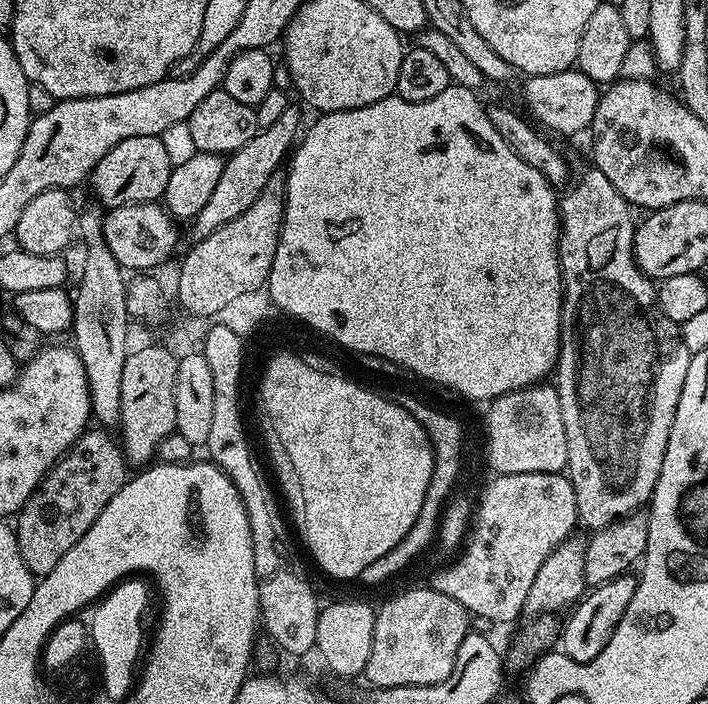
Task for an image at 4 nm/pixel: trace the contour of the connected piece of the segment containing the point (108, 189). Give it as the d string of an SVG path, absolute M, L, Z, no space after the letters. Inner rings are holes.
M161 137L126 138L126 142L118 142L118 146L114 146L114 150L110 150L102 162L98 162L92 171L90 185L92 184L97 198L101 200L99 203L105 209L117 208L123 204L147 204L163 197L173 167Z

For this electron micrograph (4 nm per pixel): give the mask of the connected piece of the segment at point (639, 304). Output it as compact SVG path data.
M588 166L588 169L581 174L580 181L574 184L558 200L560 273L564 279L564 297L560 307L560 353L554 369L554 387L558 394L558 402L562 406L562 426L566 426L566 454L568 455L566 475L574 486L576 515L583 527L585 524L588 530L597 530L610 526L615 520L621 520L623 516L639 513L651 501L652 491L658 482L658 474L662 470L662 458L666 454L666 442L670 438L674 410L678 410L678 398L682 398L682 382L686 382L686 370L690 370L692 353L684 345L678 325L668 320L657 307L657 285L636 265L632 253L636 230L634 219L632 220L631 214L628 213L630 211L628 201L622 198L622 194L618 194L618 190L614 190L614 186L610 186L610 178L606 178L606 174L602 174L602 170L598 170L595 166Z

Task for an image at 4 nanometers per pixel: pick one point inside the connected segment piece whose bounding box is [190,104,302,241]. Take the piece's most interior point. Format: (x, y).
(245, 173)

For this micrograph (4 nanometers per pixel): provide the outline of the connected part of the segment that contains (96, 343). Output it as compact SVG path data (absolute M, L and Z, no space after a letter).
M99 207L96 208L86 211L83 209L77 215L78 236L79 239L82 238L86 258L82 264L78 292L74 294L70 336L76 339L74 347L86 370L95 423L100 423L97 424L100 426L116 426L120 423L122 366L126 366L126 358L130 351L130 317L126 310L125 290L127 279L120 263L106 245L103 211Z

